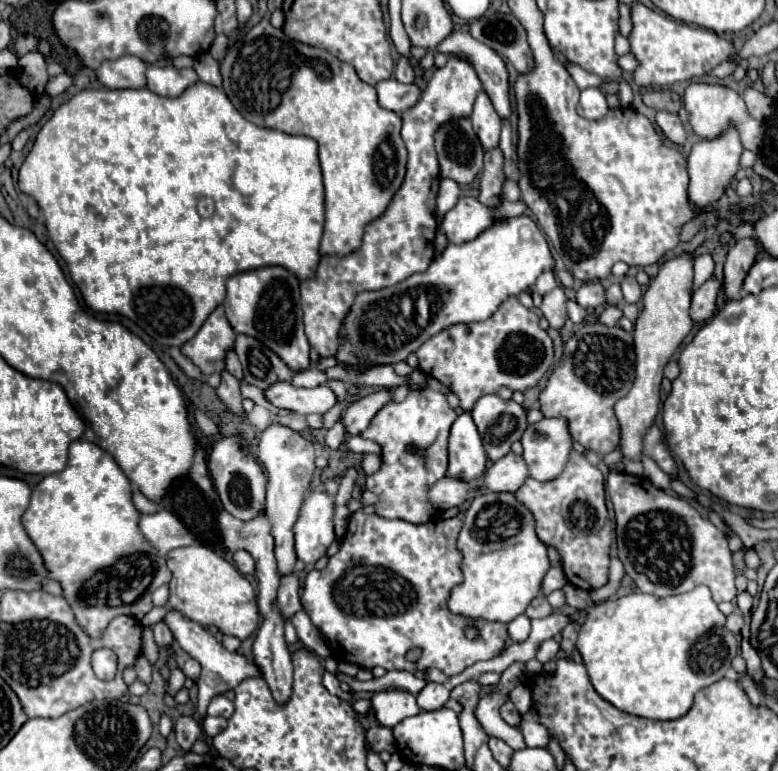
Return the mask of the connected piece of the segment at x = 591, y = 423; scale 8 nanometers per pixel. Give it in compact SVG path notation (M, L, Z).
M586 323L566 341L564 355L540 393L540 411L544 417L566 419L572 439L586 449L592 449L598 455L614 451L620 443L620 425L614 415L614 405L632 389L634 363L636 355L628 331Z

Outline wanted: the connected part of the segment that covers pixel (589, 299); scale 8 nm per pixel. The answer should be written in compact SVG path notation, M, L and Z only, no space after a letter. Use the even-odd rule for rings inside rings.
M586 281L582 287L576 291L576 301L580 307L598 307L604 303L604 287L600 281Z

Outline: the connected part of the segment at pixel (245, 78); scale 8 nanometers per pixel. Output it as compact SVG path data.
M268 17L246 31L242 39L228 49L220 71L224 79L224 93L244 119L258 127L262 119L262 125L268 129L312 137L318 143L325 191L324 235L320 241L320 255L344 257L360 249L366 225L386 213L388 205L404 183L406 147L400 139L400 115L380 109L376 89L360 81L352 65L338 61L326 49L292 41L282 29L272 27Z

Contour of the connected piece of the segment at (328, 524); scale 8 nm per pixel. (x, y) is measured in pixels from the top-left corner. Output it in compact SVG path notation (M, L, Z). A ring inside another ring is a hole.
M312 491L300 509L294 525L296 555L306 565L314 565L326 555L334 533L334 499L324 491Z

